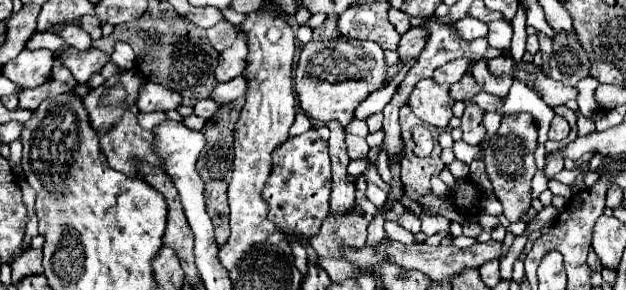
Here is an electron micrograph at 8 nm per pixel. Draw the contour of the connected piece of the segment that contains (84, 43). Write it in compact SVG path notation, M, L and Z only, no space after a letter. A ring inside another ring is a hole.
M67 23L63 27L57 29L57 35L71 47L83 51L83 49L89 49L91 47L91 37L79 27L79 25L73 25L73 23Z

